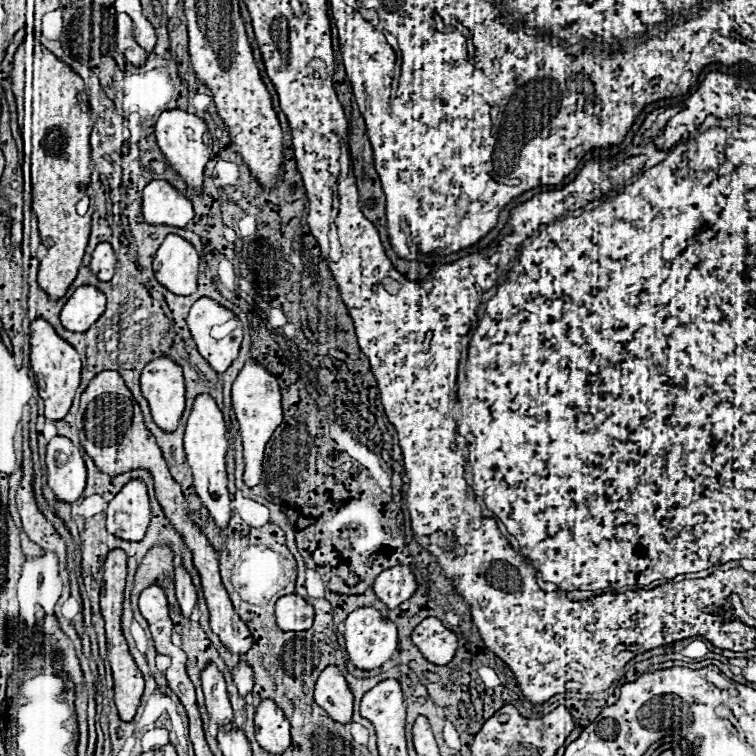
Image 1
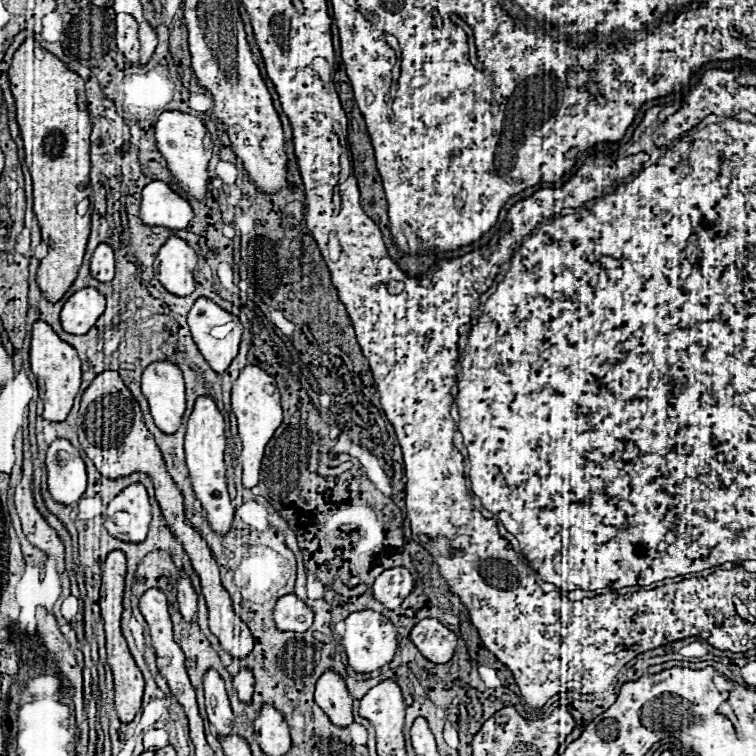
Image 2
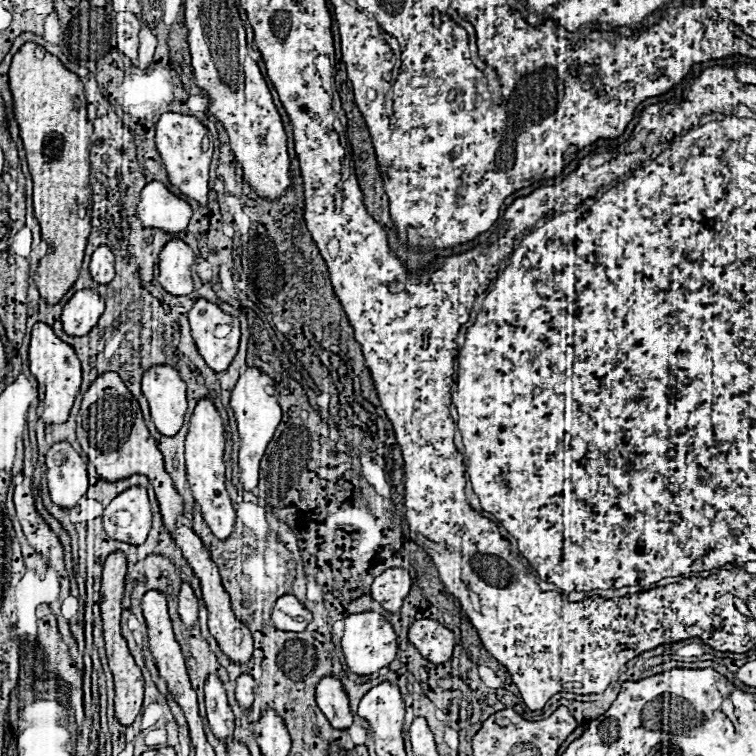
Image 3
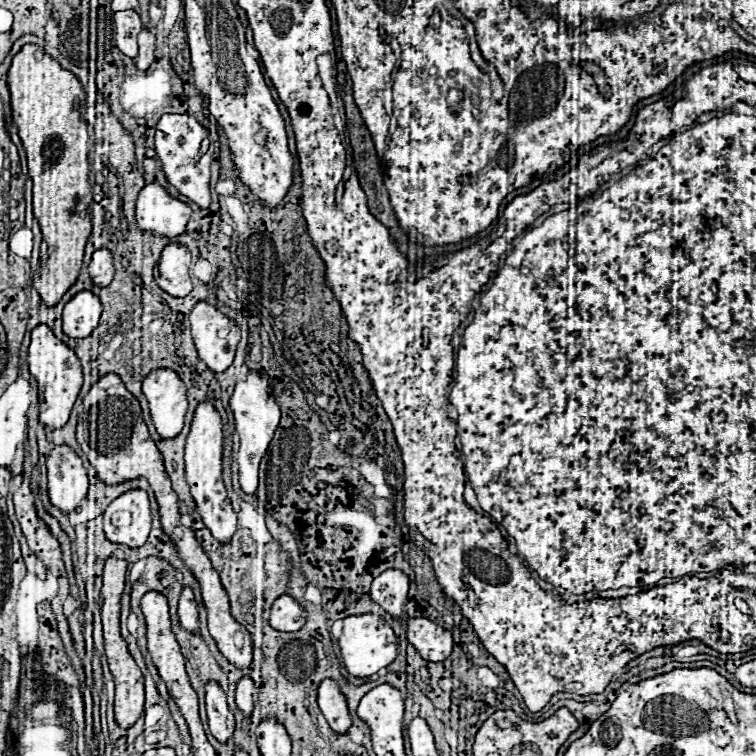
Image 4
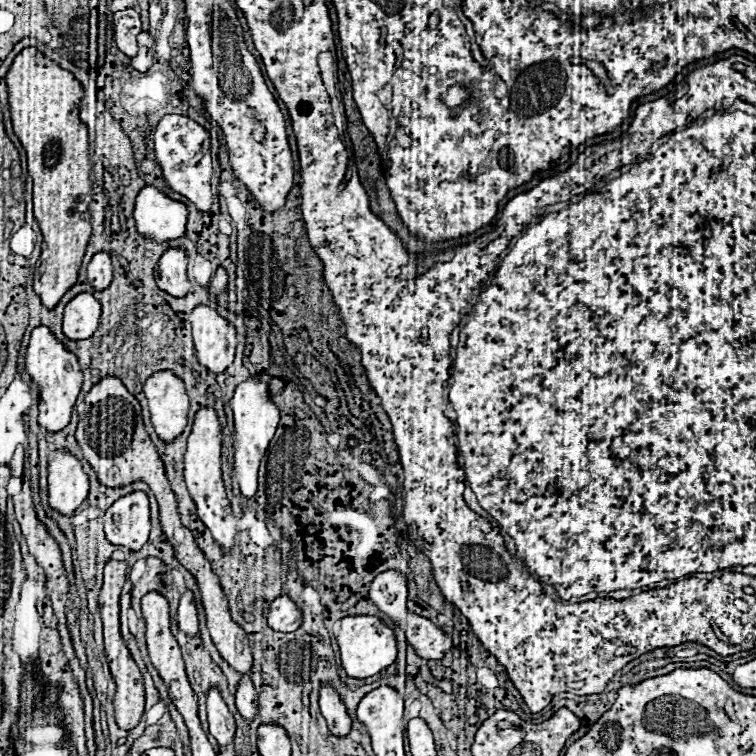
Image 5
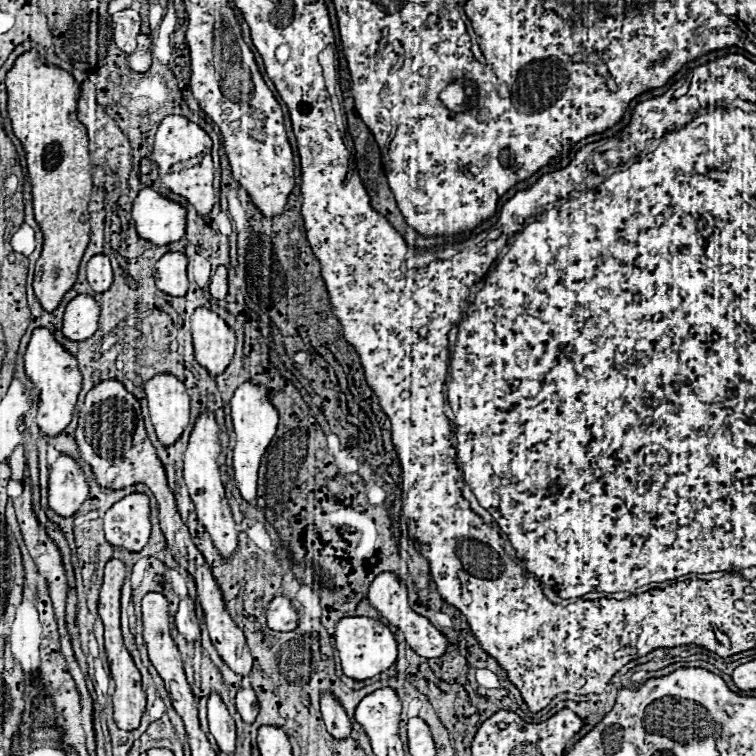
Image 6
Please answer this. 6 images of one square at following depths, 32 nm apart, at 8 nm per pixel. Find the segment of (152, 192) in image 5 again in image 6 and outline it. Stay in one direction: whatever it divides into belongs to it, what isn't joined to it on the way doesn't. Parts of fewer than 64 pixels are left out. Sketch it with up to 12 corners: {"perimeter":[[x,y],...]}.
{"perimeter":[[152,188],[134,200],[142,238],[170,244],[184,236],[186,208]]}

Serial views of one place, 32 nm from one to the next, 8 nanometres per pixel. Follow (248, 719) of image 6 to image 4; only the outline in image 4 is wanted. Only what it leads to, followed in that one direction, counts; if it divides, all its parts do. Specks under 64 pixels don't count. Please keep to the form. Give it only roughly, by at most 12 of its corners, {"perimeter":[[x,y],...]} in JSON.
{"perimeter":[[250,676],[236,682],[236,704],[250,716],[256,690]]}

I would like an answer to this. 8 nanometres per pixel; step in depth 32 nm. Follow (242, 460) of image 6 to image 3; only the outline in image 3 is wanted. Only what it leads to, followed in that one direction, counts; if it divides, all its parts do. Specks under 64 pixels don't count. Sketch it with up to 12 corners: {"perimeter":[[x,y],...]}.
{"perimeter":[[248,366],[232,390],[240,482],[258,484],[282,420],[274,380]]}

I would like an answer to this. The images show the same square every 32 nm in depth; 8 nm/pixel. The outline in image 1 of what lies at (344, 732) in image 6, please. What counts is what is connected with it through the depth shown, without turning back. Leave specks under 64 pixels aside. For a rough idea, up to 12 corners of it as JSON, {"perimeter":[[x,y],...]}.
{"perimeter":[[338,666],[316,680],[314,698],[342,724],[350,722],[354,696]]}

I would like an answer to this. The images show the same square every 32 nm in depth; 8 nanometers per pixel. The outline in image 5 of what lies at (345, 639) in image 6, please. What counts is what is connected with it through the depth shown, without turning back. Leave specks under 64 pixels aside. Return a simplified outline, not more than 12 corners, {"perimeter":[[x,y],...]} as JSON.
{"perimeter":[[346,616],[336,638],[348,676],[370,678],[396,660],[378,616]]}

